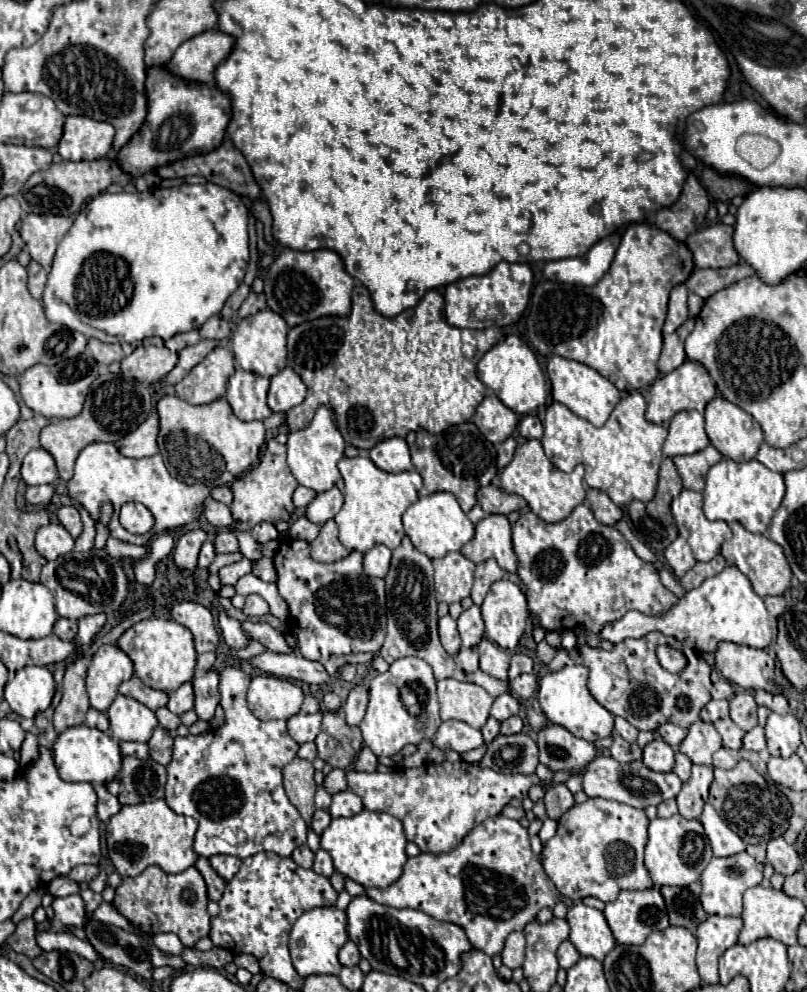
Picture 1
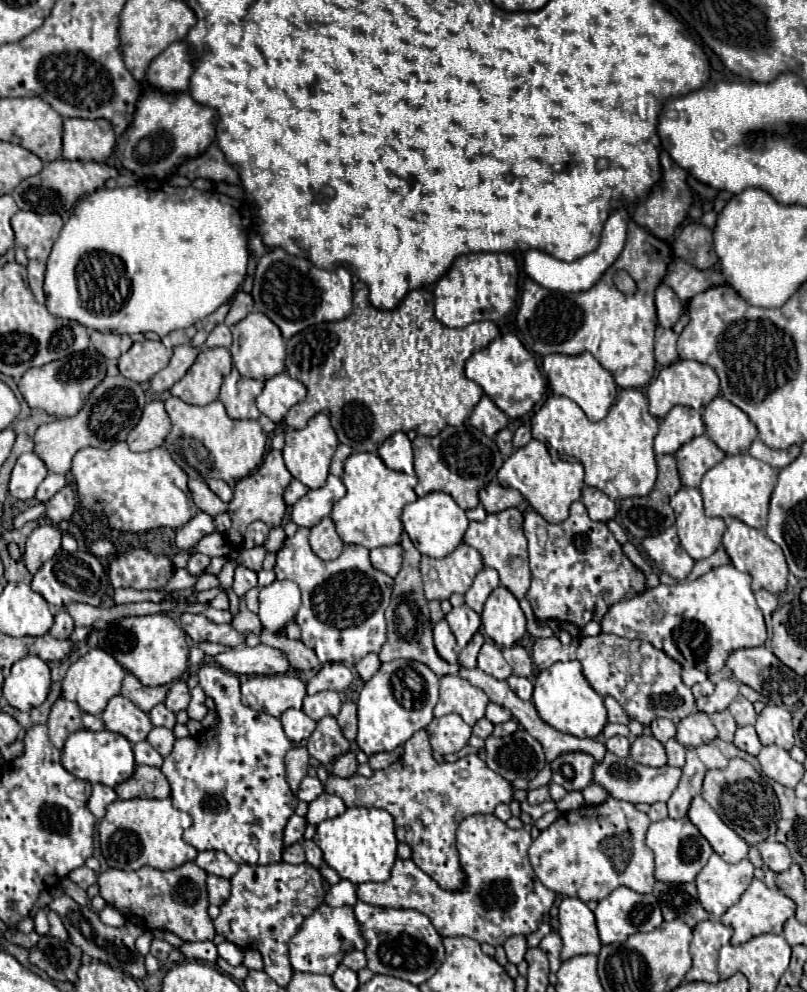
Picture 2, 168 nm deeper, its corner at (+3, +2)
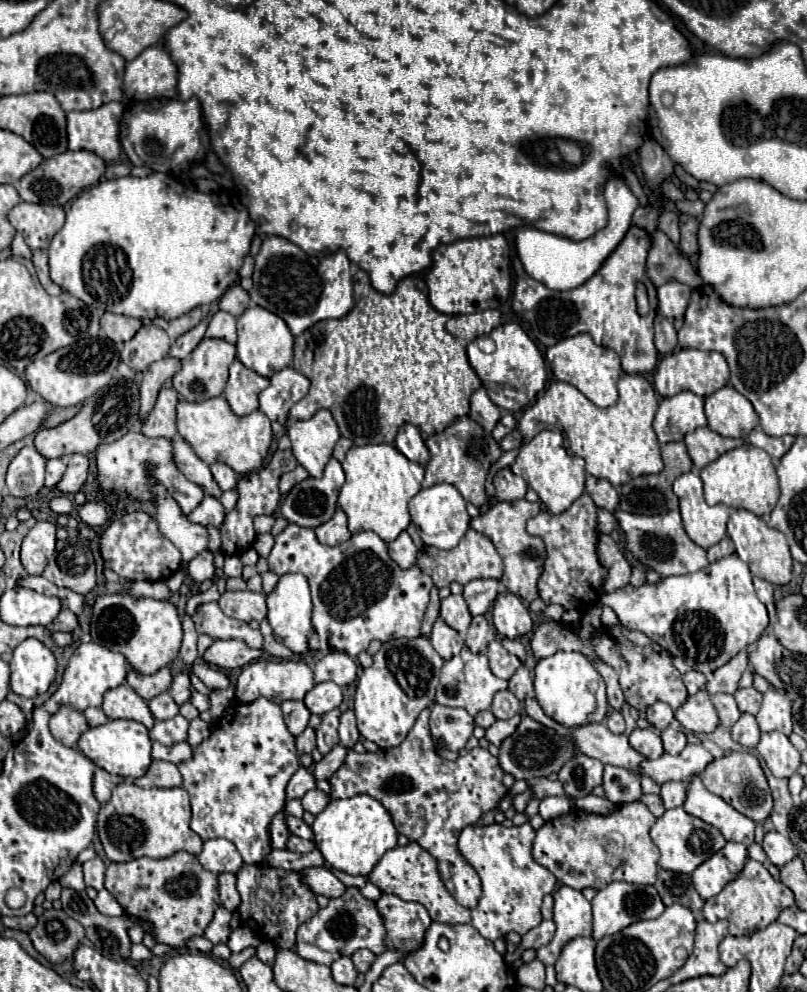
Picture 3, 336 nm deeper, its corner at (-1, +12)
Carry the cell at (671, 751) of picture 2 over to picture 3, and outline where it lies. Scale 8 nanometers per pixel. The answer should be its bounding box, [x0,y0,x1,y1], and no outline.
[661,727,687,755]

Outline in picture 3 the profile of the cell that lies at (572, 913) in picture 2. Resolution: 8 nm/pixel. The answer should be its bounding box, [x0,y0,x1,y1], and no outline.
[537,885,593,965]

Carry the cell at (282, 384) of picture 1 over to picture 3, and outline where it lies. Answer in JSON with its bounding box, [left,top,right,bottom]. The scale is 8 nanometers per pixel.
[259,367,309,425]

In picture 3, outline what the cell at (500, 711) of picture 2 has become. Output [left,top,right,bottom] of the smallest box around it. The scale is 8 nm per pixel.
[491,689,521,719]

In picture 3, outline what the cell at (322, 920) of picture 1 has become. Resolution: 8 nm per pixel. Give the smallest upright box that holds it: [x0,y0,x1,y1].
[295,887,385,965]

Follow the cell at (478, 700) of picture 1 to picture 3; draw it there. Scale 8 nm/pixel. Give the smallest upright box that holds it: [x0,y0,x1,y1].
[435,647,507,715]

